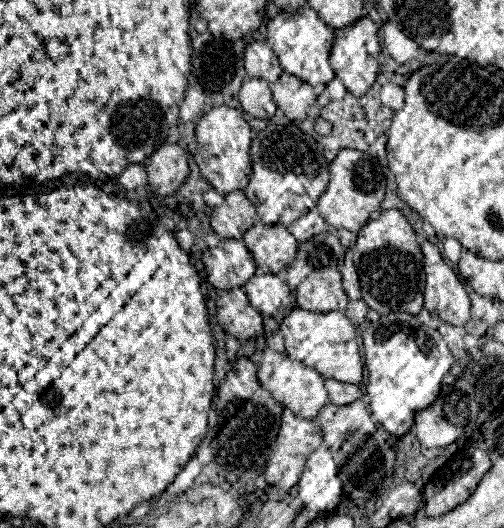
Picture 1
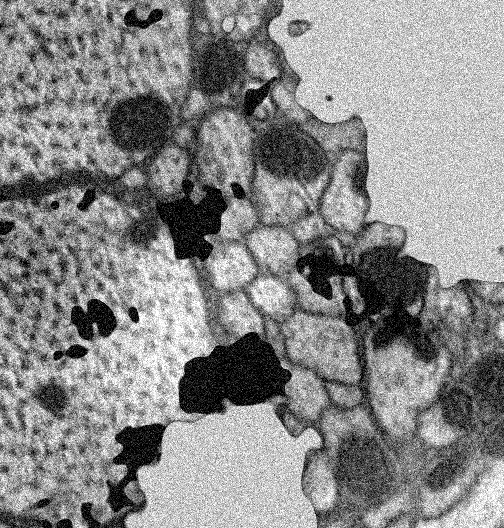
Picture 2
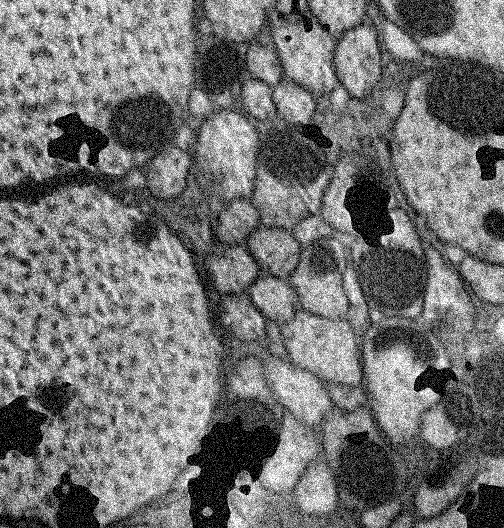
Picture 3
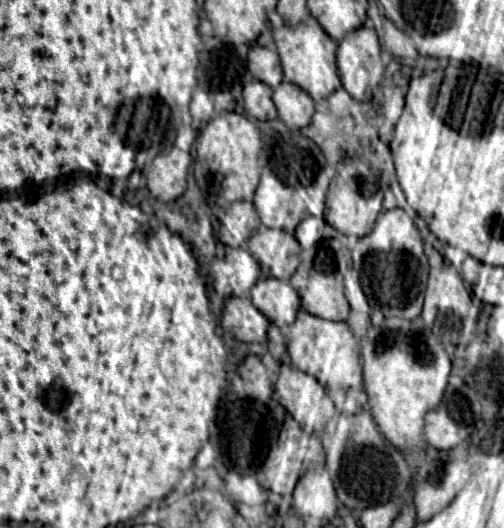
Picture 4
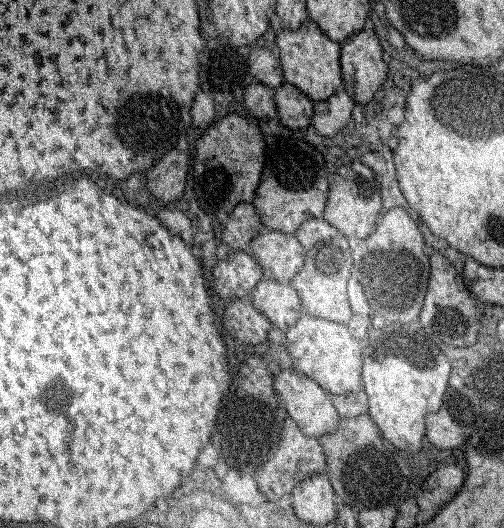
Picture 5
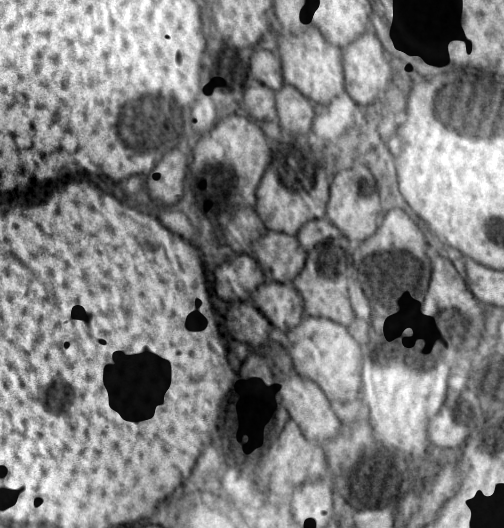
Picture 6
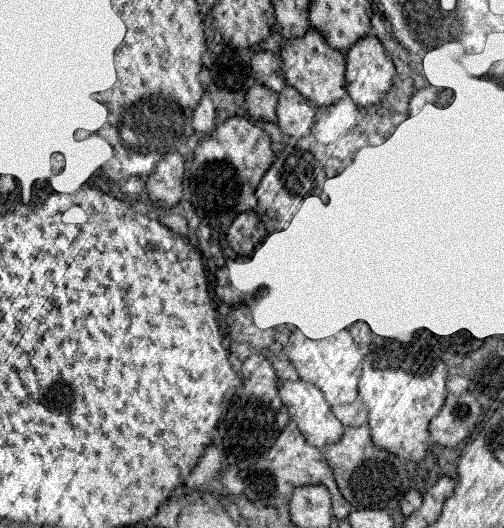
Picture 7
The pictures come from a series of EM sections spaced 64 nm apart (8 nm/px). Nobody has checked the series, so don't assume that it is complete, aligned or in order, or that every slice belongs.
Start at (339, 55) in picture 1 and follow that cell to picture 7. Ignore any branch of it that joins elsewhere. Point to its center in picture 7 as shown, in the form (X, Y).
(369, 70)

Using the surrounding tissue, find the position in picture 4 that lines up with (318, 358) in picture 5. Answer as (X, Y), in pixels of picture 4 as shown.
(318, 358)

